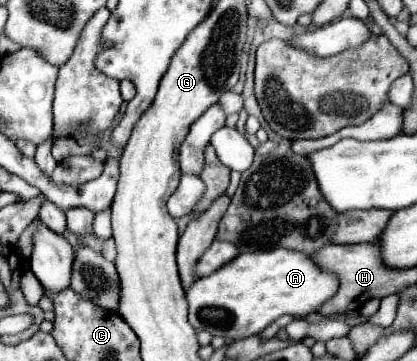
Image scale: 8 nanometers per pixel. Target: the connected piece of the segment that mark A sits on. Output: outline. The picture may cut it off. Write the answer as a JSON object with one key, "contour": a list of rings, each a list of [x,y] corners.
{"contour":[[[273,248],[273,250],[259,250],[259,252],[243,252],[227,266],[221,266],[211,276],[199,278],[187,292],[189,304],[189,322],[195,330],[209,328],[213,336],[225,336],[227,340],[247,338],[253,334],[261,334],[271,322],[275,322],[283,314],[291,316],[309,316],[317,312],[329,298],[335,296],[339,288],[339,280],[333,272],[319,268],[319,264],[311,258],[311,254],[287,248]]]}

